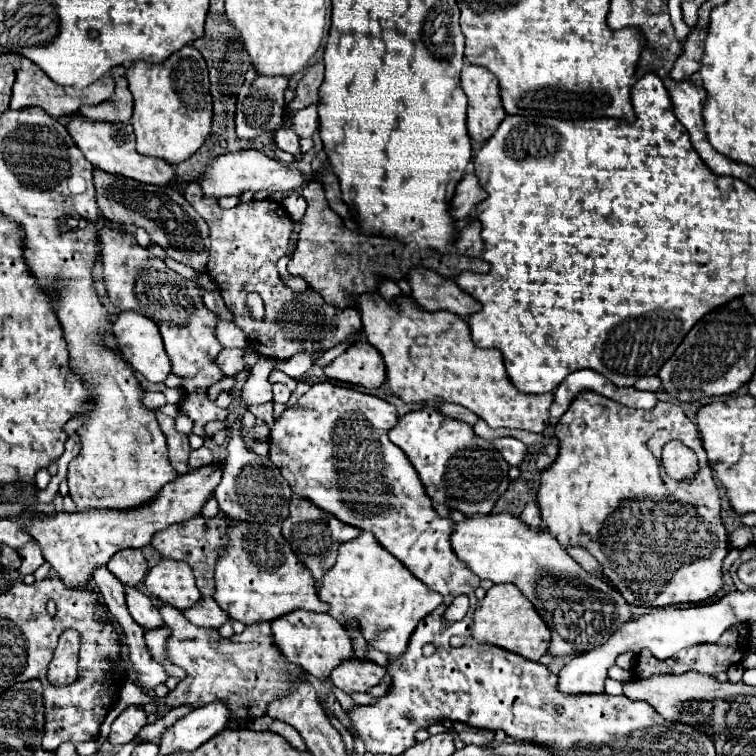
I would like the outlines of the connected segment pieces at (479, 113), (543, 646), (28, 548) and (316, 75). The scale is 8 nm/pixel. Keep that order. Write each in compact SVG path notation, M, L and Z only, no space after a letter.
M466 64L460 84L468 99L468 134L474 142L486 142L506 116L502 100L498 100L498 78L488 68Z
M514 584L492 586L486 592L486 596L478 602L474 610L474 626L471 631L478 642L506 648L534 662L548 652L548 644L550 644L550 628L546 628L536 608L526 600L526 596L518 592L518 588L514 588Z
M34 540L28 542L26 546L22 546L22 548L18 550L18 554L20 554L20 558L22 558L22 566L18 568L18 574L20 574L20 576L32 574L32 572L44 562L44 556L42 556L42 552L40 552L40 548L38 548L38 544L36 544Z
M316 62L310 66L310 70L306 70L304 78L300 80L300 84L296 86L296 96L292 102L288 102L290 110L300 110L306 108L310 104L318 104L318 88L324 80L324 70L322 70L322 62Z

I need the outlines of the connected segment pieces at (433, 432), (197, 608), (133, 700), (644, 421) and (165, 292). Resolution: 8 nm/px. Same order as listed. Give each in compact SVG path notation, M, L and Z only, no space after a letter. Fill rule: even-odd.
M434 406L404 414L388 432L388 438L408 456L434 502L460 510L466 516L490 514L494 502L508 488L510 466L492 442L476 436L470 424L444 416Z
M200 598L198 604L184 610L184 616L192 624L204 626L204 628L220 628L222 624L226 624L230 620L226 616L226 612L222 612L222 608L218 608L214 598Z
M130 680L123 682L119 690L118 703L116 702L106 715L104 722L100 727L100 734L96 739L97 751L101 748L104 741L110 733L112 722L121 714L123 709L131 704L146 704L146 702L154 702L153 696L141 691L139 685Z
M586 390L580 392L562 414L554 436L560 442L558 458L550 468L542 470L536 502L544 526L562 546L584 546L600 562L604 574L614 582L628 604L700 604L722 588L722 560L728 554L728 536L720 518L720 494L698 430L680 406L658 400L650 410L634 410ZM668 440L680 440L696 452L698 474L692 480L678 482L664 472L660 452Z
M104 220L104 226L98 232L98 246L110 302L120 310L140 312L158 324L166 352L172 360L172 372L184 378L182 386L188 392L180 404L180 412L192 418L192 432L204 438L204 426L208 422L226 420L228 416L228 410L216 408L216 404L206 398L206 390L224 378L216 364L216 354L222 346L214 336L214 312L204 306L194 282L170 270L162 258L150 256L150 252L136 242L134 234L124 232L118 224Z

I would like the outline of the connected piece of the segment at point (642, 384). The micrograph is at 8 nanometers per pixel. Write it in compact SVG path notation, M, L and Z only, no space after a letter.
M650 376L650 378L642 378L634 384L638 390L650 390L650 392L658 392L662 386L662 380L658 380L658 376Z

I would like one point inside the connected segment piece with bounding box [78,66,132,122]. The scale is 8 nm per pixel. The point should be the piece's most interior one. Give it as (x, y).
(119, 108)

